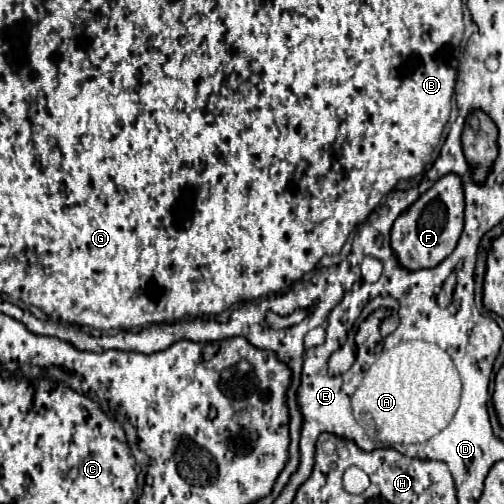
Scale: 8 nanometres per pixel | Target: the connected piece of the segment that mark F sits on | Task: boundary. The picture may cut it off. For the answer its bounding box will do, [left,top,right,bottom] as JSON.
[392,173,464,269]

